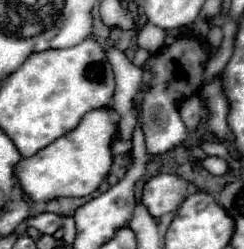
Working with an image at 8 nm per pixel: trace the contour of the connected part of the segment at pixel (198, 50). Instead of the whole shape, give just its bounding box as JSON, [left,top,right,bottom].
[139,35,209,155]

